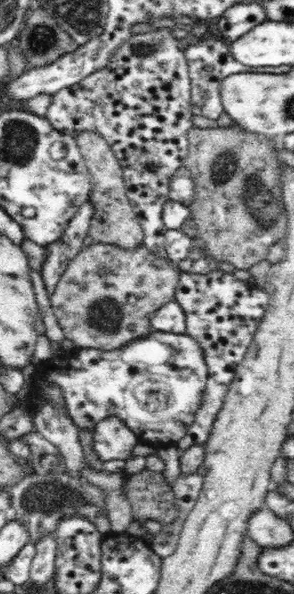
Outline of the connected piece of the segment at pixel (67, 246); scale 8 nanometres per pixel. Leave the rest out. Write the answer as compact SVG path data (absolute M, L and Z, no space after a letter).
M86 200L66 227L65 233L52 245L43 246L45 258L41 277L49 295L54 291L55 284L64 274L70 261L84 248L82 242L89 235L88 229L94 211L92 201Z

